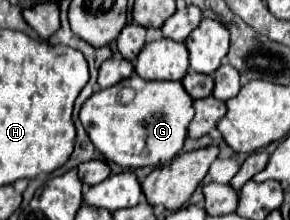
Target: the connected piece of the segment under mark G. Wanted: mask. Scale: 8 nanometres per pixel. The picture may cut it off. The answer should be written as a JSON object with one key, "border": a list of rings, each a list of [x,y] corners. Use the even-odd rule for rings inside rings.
{"border":[[[133,74],[127,80],[97,90],[91,96],[79,114],[93,146],[111,162],[123,168],[141,168],[141,166],[163,166],[173,160],[187,136],[187,126],[193,120],[193,98],[185,92],[181,82],[157,82],[143,80]],[[121,88],[133,88],[135,98],[129,104],[121,104],[117,94]]]}

